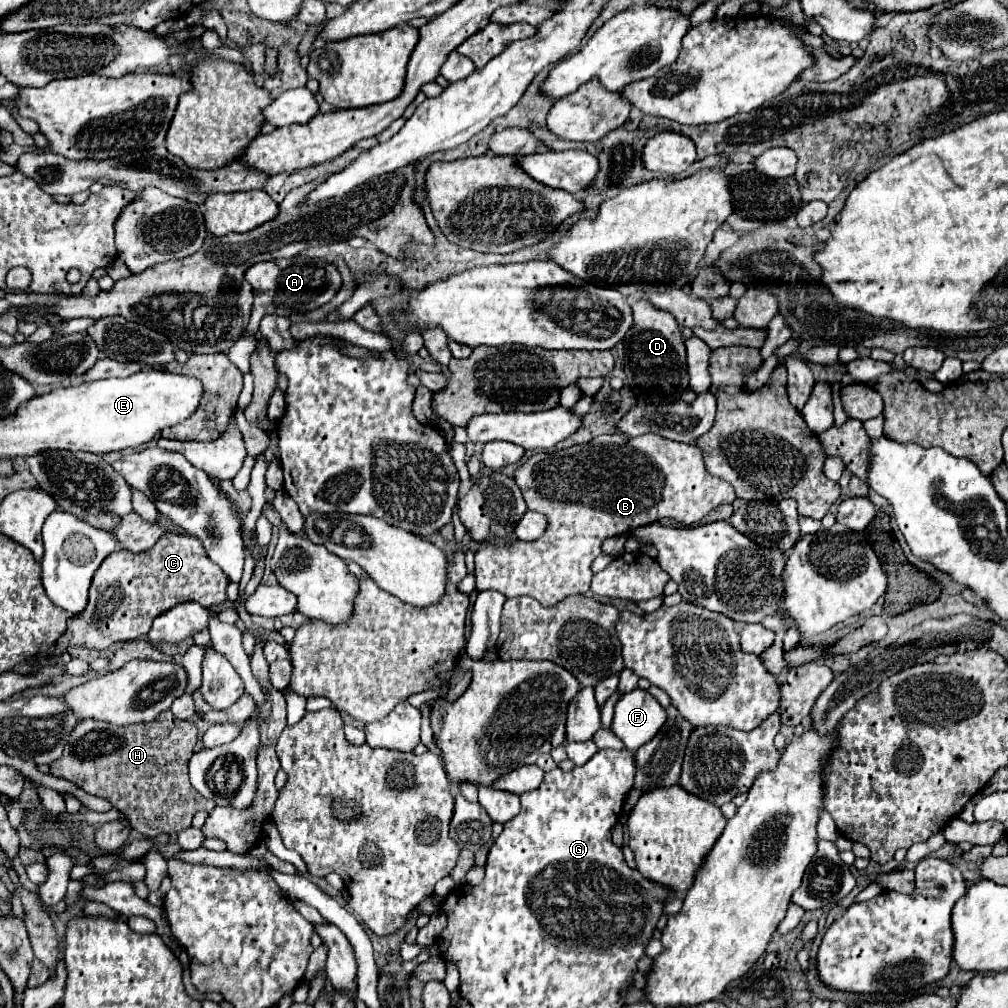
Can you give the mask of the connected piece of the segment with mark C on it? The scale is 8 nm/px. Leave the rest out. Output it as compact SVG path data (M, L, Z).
M166 534L158 540L158 544L154 544L154 548L138 554L130 550L112 552L94 574L94 582L90 586L90 606L80 618L82 634L68 634L66 630L56 648L44 656L42 662L54 664L54 652L66 650L66 638L72 646L104 650L116 642L146 636L156 616L182 602L198 602L204 608L226 602L228 584L230 578L214 566L202 542L188 534Z

